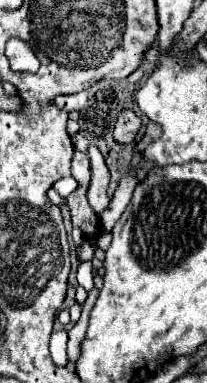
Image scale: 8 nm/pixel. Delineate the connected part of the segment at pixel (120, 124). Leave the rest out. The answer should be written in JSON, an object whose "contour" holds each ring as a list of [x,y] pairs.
{"contour":[[[126,109],[118,115],[116,119],[116,127],[114,127],[114,139],[120,143],[120,145],[128,145],[128,143],[134,143],[136,141],[136,135],[140,131],[140,119],[134,115],[134,111]]]}

